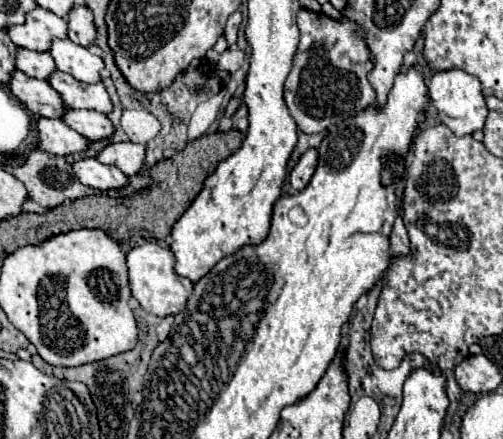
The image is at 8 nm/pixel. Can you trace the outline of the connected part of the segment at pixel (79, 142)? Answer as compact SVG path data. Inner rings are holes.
M40 118L38 120L38 136L40 136L40 148L54 156L66 156L66 154L80 154L86 152L90 142L72 130L62 120L52 118Z

